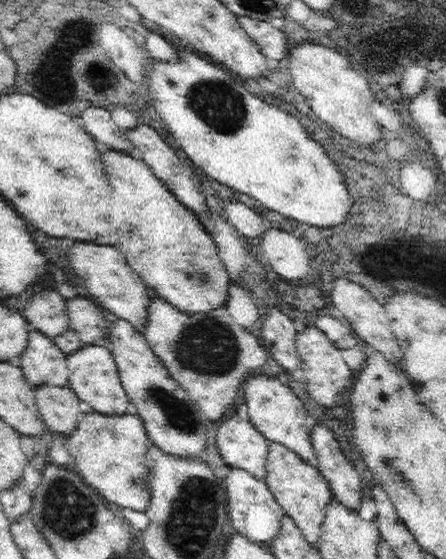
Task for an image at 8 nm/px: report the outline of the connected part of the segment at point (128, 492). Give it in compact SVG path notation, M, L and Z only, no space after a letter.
M87 414L79 422L77 433L63 440L73 456L71 467L81 473L87 484L97 489L109 502L145 512L149 502L147 484L147 452L152 443L145 433L139 415L104 417L102 414Z

